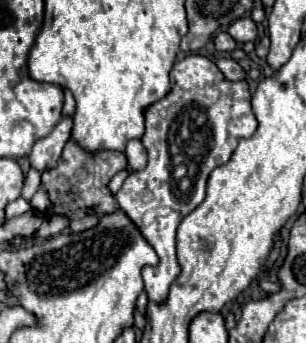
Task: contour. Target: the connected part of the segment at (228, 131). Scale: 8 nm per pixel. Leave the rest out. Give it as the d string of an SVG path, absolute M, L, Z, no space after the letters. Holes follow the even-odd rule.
M186 55L184 59L176 61L170 71L170 85L172 89L166 97L144 109L146 133L142 137L142 143L148 151L148 165L142 171L132 171L116 193L120 209L132 219L132 223L140 229L144 239L154 247L156 255L160 257L158 265L146 265L142 269L146 293L152 301L166 299L170 283L180 273L180 263L176 257L176 231L180 221L192 209L196 209L200 201L204 201L206 179L210 171L230 161L232 149L236 149L238 141L244 137L252 137L252 133L256 131L256 117L250 105L248 83L244 79L228 81L208 57ZM182 109L194 109L194 113L204 113L204 131L212 131L212 143L204 151L204 165L196 167L196 173L192 173L192 177L186 175L182 179L176 179L172 157L168 157L168 129Z

